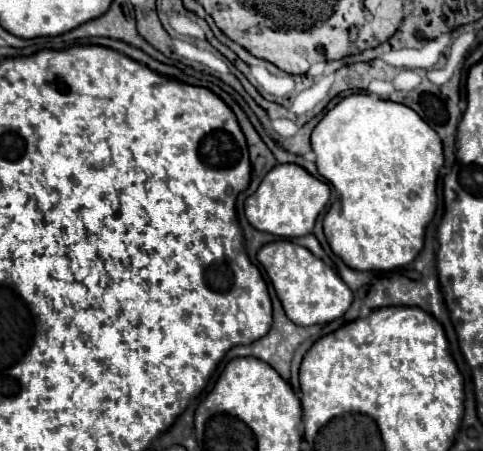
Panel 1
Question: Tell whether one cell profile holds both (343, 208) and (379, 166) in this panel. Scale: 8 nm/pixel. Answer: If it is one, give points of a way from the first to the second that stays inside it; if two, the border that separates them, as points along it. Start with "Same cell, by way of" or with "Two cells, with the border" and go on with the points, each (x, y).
Same cell, by way of (361, 204)

